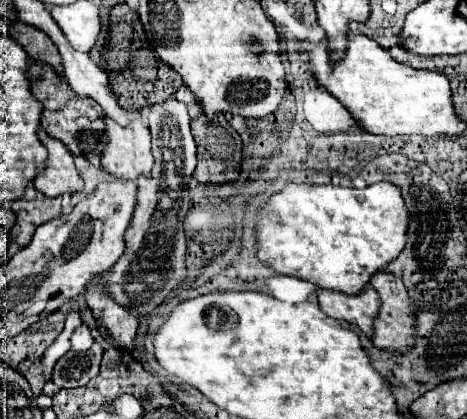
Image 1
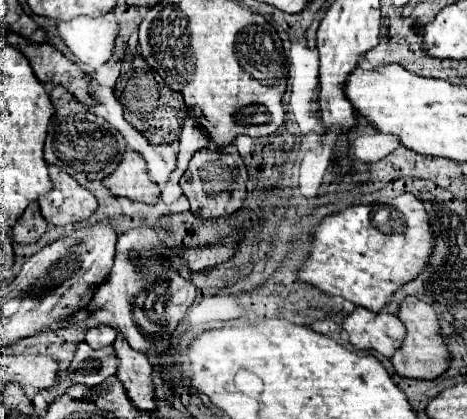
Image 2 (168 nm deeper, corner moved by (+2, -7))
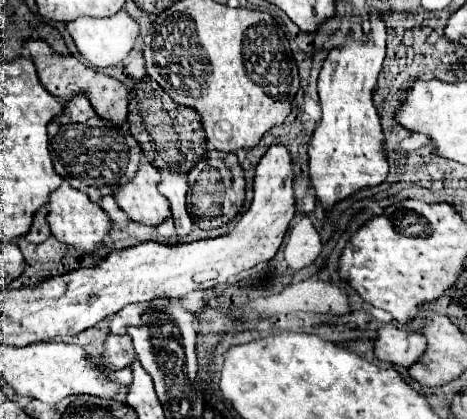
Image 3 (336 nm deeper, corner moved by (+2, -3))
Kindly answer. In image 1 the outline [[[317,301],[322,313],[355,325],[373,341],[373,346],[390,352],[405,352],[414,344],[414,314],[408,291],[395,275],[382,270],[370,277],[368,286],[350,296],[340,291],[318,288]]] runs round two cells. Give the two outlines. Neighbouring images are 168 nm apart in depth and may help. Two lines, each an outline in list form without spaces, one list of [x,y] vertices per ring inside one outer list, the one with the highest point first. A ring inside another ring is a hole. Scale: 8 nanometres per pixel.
[[[382,270],[370,277],[368,286],[377,291],[380,298],[379,311],[373,320],[373,346],[390,352],[405,352],[414,344],[414,314],[408,291],[395,275]]]
[[[365,286],[360,293],[350,296],[348,293],[318,288],[316,295],[320,311],[325,316],[345,320],[371,338],[373,320],[380,306],[380,298],[375,289]]]

